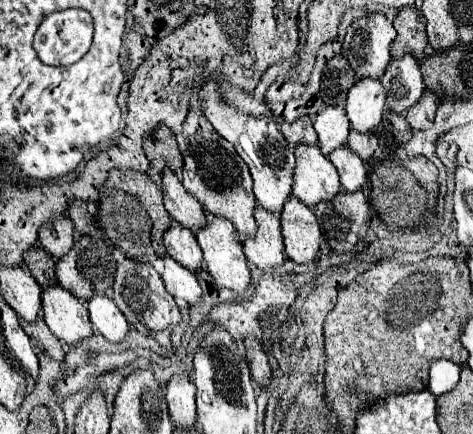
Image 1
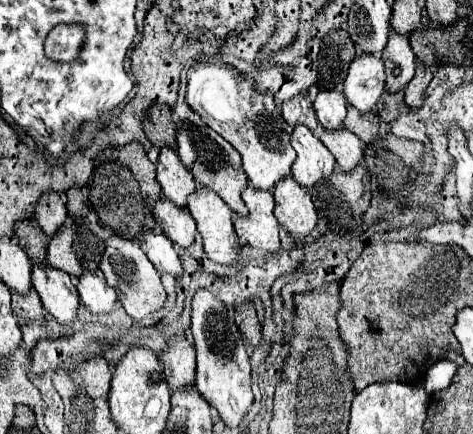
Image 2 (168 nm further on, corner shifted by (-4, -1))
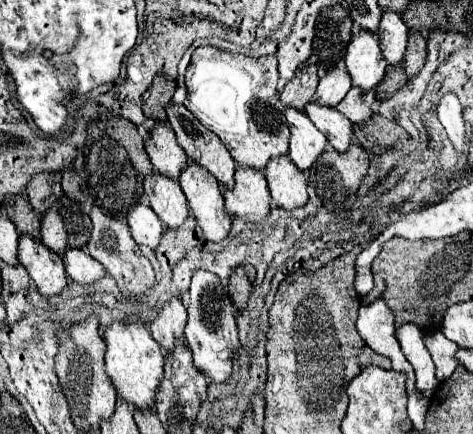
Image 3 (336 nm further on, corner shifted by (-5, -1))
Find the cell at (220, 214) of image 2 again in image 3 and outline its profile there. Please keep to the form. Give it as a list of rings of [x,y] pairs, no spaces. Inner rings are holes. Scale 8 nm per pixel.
[[[188,159],[178,181],[188,199],[190,213],[200,223],[206,239],[214,243],[224,241],[230,235],[232,217],[226,213],[222,189],[216,177]]]

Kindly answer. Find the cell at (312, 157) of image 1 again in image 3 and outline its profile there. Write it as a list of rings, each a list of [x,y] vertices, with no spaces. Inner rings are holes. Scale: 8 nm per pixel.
[[[294,107],[284,111],[290,127],[290,159],[294,165],[302,171],[310,169],[310,165],[318,159],[318,155],[324,151],[328,139],[316,129],[316,125],[308,119],[304,111],[298,111]]]

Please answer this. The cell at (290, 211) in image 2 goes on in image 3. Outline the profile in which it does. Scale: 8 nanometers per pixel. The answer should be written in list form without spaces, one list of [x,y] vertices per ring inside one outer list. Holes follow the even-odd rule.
[[[288,155],[284,157],[272,157],[268,165],[264,167],[268,189],[272,199],[292,211],[296,207],[302,207],[308,201],[306,191],[306,177],[304,173],[290,161]]]

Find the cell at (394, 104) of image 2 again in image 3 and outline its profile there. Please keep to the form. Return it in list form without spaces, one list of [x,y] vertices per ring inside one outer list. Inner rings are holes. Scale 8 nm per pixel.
[[[394,65],[394,67],[388,67],[386,69],[386,75],[384,79],[378,83],[378,89],[376,89],[376,97],[378,99],[388,99],[388,95],[394,95],[394,91],[398,91],[398,87],[406,85],[408,77],[404,73],[404,65]]]

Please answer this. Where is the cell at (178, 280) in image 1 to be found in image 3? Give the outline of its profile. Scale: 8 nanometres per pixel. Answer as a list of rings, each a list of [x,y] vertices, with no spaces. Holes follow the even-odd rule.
[[[144,199],[130,205],[130,209],[128,209],[128,227],[132,231],[134,241],[142,249],[142,253],[156,265],[154,249],[160,243],[164,227],[162,227],[162,221],[158,219],[158,215],[152,211],[152,207]]]

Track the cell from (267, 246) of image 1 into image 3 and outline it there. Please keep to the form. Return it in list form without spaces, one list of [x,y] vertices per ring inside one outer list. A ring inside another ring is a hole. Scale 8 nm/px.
[[[238,167],[234,173],[234,187],[224,191],[226,209],[234,217],[248,221],[264,221],[270,213],[270,193],[262,169]]]

